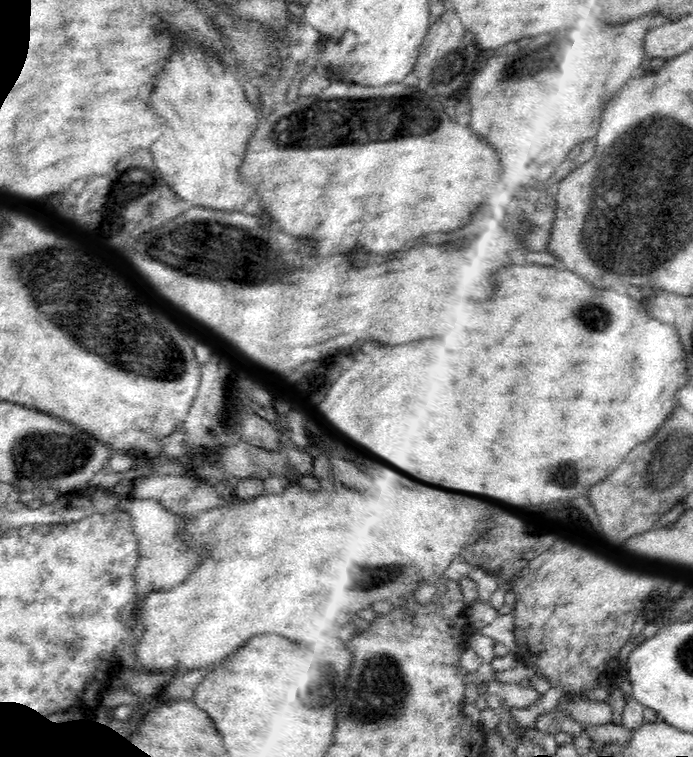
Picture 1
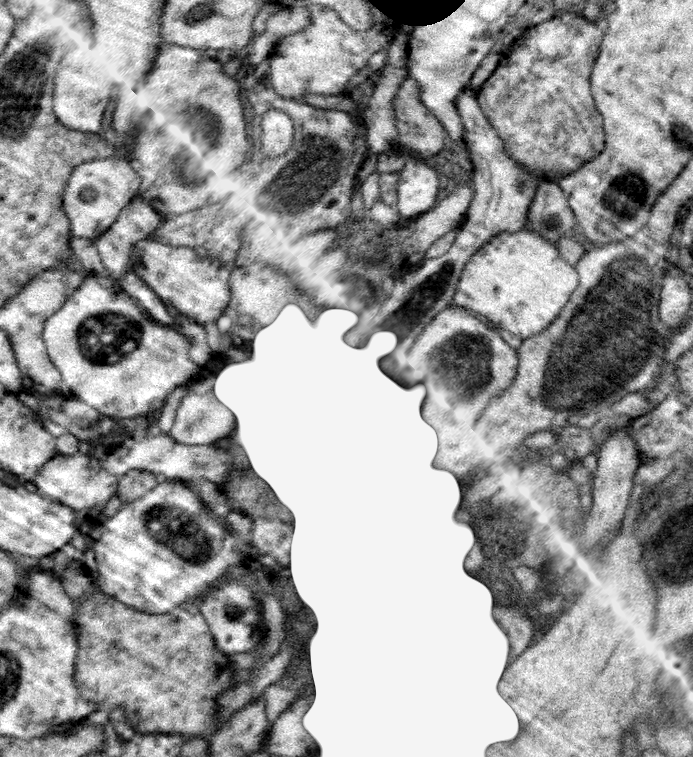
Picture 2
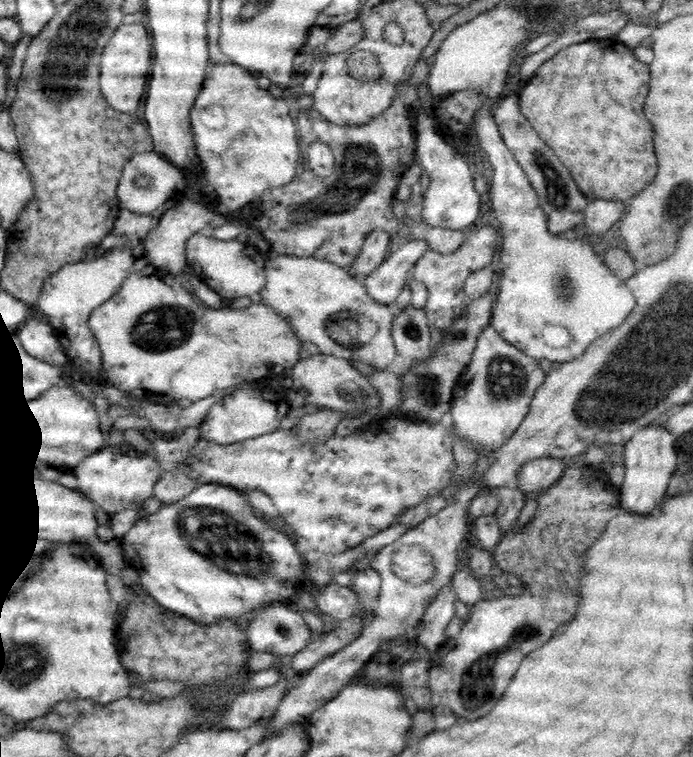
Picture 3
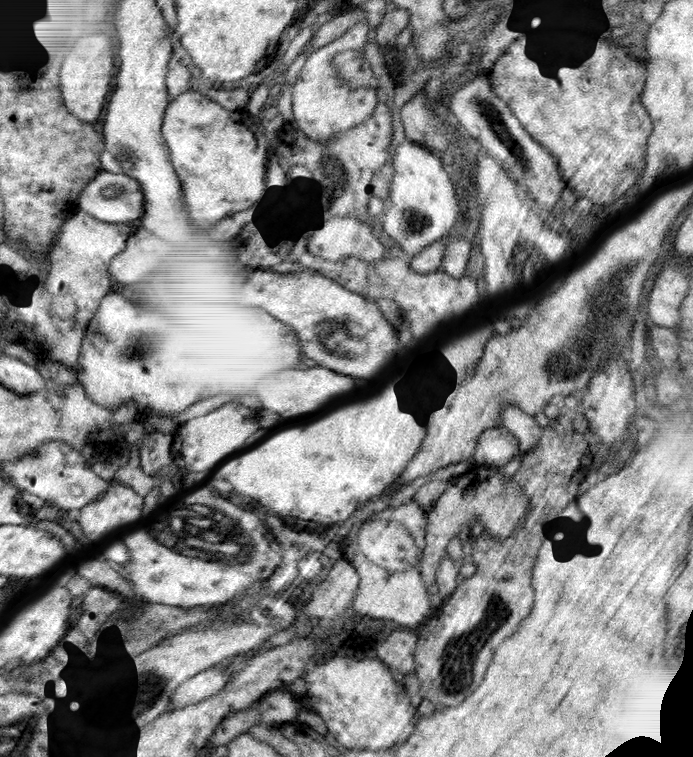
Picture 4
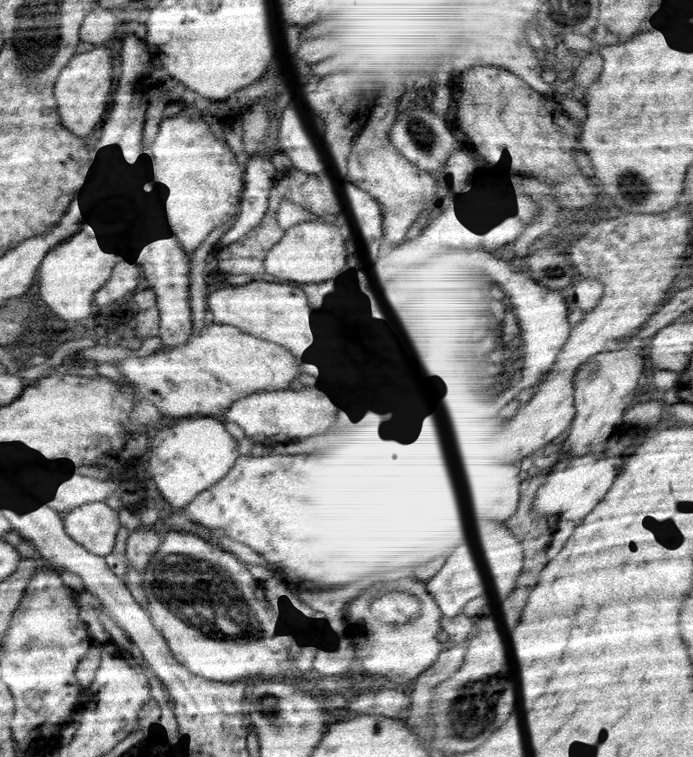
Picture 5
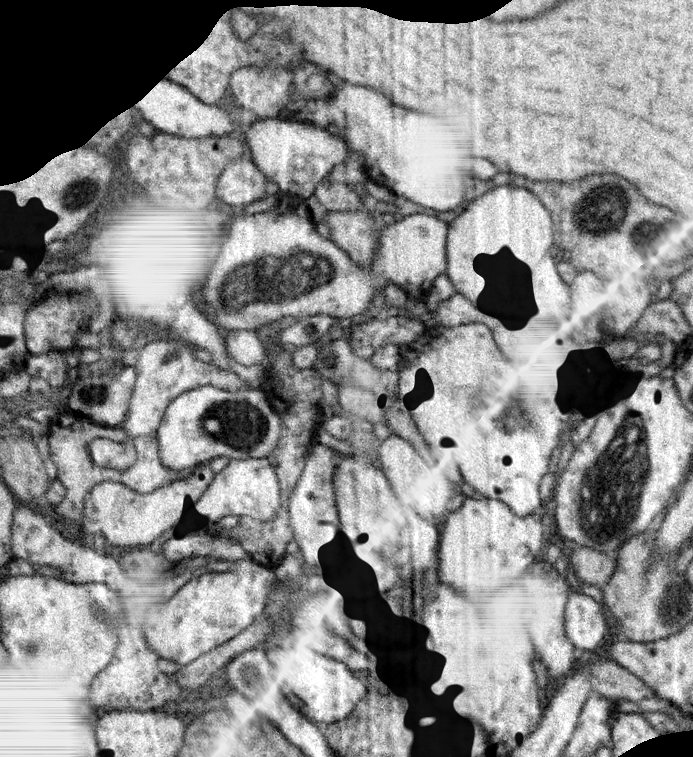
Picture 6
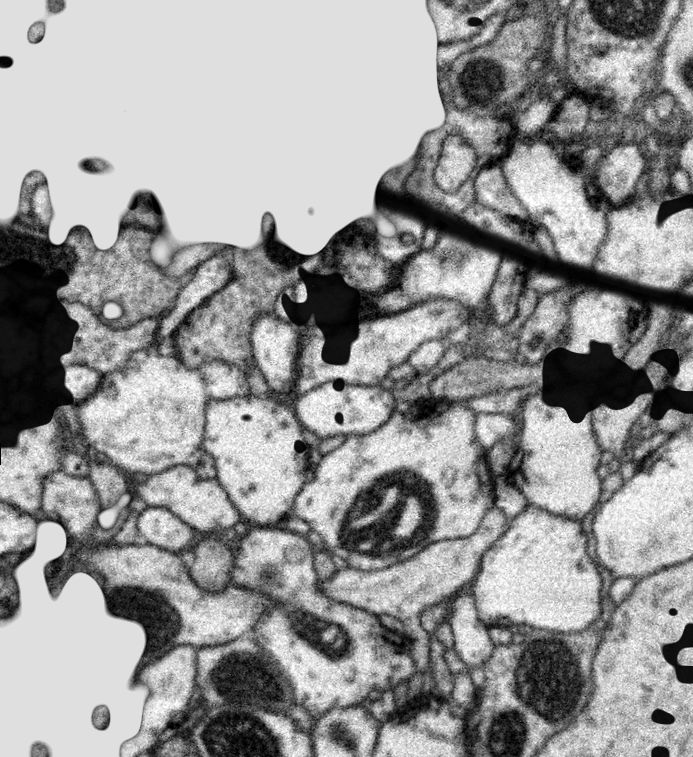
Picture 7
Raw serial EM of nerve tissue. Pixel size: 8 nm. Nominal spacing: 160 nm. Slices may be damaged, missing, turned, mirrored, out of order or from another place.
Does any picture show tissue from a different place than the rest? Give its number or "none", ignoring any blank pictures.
1

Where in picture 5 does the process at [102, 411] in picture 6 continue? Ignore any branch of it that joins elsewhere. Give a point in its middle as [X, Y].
[425, 139]

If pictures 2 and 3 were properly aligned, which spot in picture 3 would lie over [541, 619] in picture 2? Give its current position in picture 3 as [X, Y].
[557, 619]

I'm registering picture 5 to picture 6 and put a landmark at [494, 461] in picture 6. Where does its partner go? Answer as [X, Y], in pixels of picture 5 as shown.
[269, 492]

